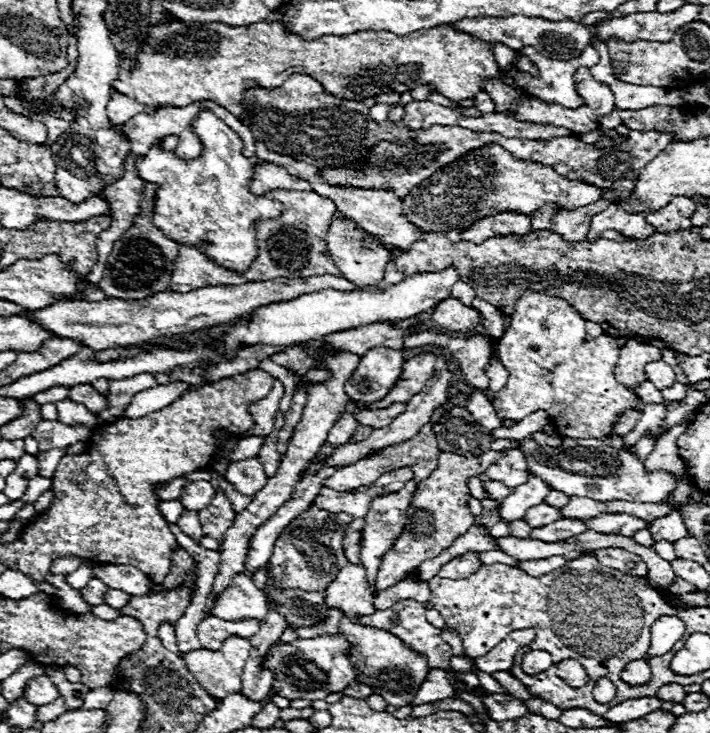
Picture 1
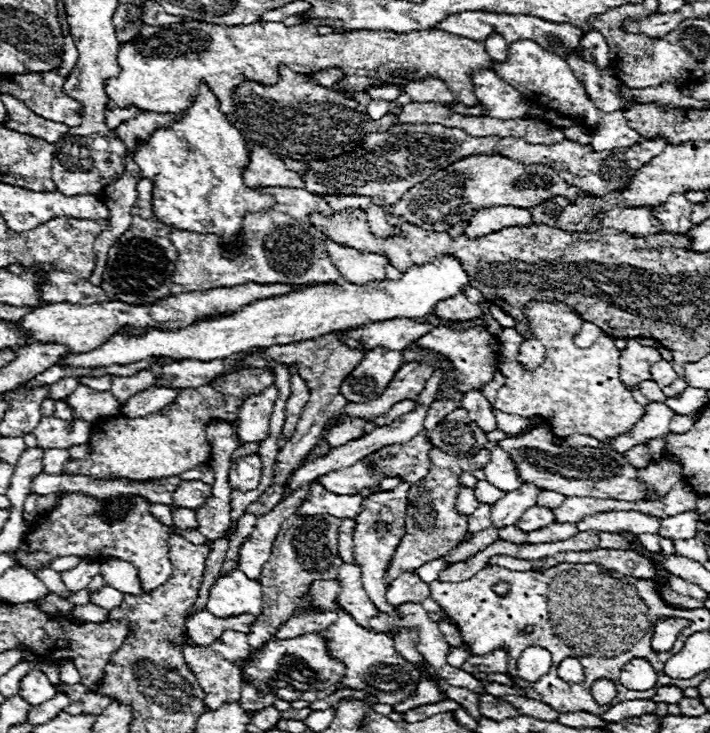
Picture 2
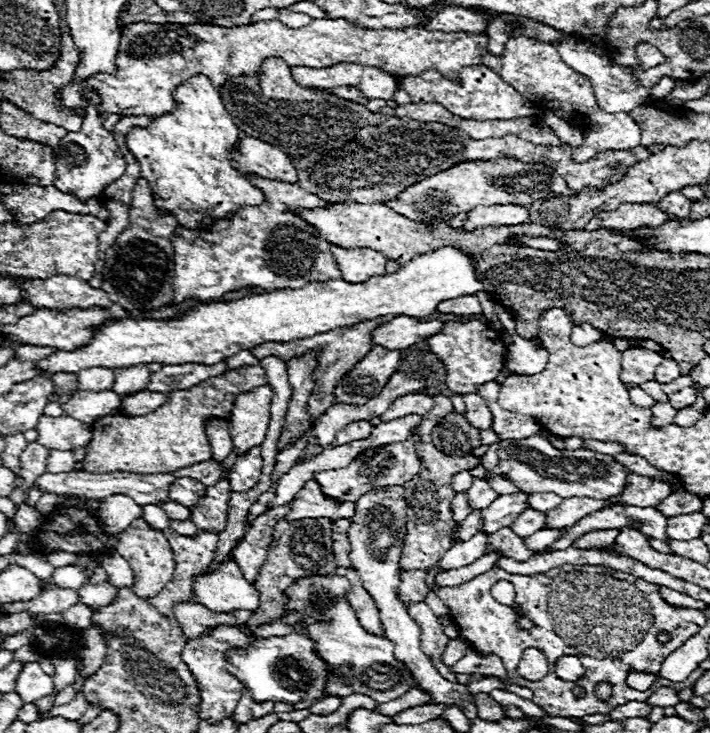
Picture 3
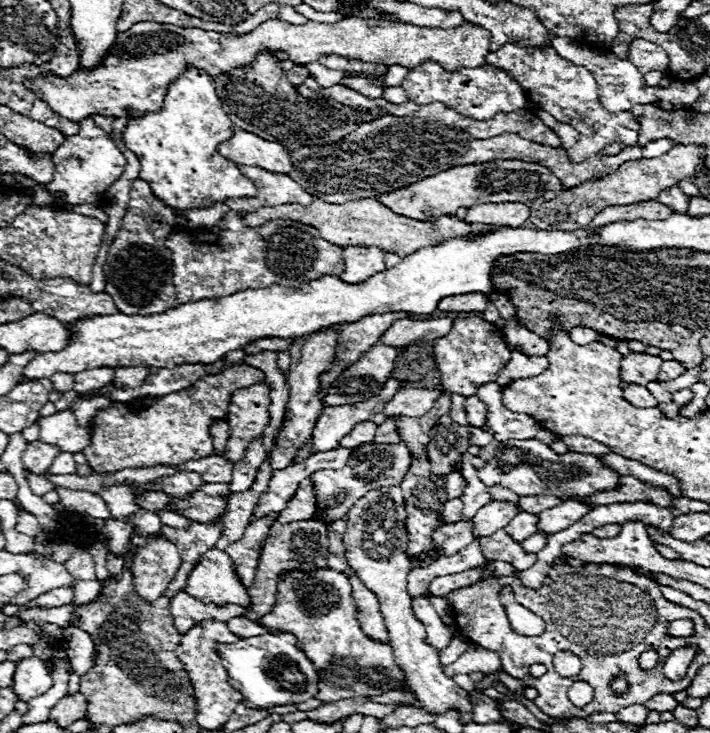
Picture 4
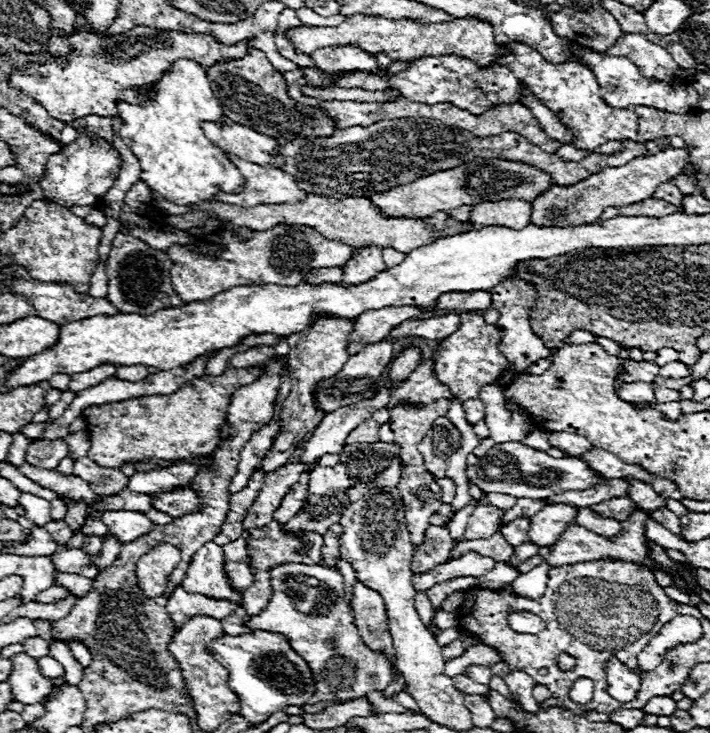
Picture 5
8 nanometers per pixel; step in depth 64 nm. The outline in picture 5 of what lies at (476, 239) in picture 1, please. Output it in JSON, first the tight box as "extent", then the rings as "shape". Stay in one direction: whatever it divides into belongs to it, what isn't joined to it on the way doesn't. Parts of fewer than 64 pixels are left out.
{"extent":[470,200,532,230],"shape":[[[500,200],[500,202],[480,202],[470,210],[470,222],[478,226],[506,226],[520,230],[530,224],[532,206],[524,200]]]}

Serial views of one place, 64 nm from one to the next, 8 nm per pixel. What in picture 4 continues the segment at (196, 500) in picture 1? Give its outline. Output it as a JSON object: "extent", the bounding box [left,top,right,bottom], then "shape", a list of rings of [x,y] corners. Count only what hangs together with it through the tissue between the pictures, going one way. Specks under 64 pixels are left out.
{"extent":[154,472,202,498],"shape":[[[176,472],[170,478],[162,478],[154,490],[160,490],[174,498],[188,498],[192,492],[202,488],[202,478],[196,472]]]}

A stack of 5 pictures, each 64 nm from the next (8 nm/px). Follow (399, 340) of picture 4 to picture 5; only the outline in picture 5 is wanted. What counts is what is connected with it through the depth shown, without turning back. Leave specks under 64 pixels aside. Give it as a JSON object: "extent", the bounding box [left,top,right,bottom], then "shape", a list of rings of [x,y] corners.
{"extent":[388,314,460,340],"shape":[[[448,314],[448,316],[438,316],[438,318],[402,322],[396,328],[392,328],[388,336],[392,340],[400,340],[400,338],[408,338],[408,336],[418,336],[418,338],[426,338],[426,340],[442,340],[442,338],[450,336],[458,326],[460,326],[460,316]]]}

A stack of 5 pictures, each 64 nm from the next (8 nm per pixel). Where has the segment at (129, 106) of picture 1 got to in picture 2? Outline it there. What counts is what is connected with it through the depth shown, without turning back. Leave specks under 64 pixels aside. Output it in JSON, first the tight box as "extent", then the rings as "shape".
{"extent":[106,106,140,130],"shape":[[[130,106],[130,112],[124,112],[124,108],[108,108],[108,110],[106,110],[106,124],[108,124],[110,130],[114,130],[114,128],[120,126],[122,122],[136,118],[138,112],[140,112],[140,110],[134,108],[134,106]]]}

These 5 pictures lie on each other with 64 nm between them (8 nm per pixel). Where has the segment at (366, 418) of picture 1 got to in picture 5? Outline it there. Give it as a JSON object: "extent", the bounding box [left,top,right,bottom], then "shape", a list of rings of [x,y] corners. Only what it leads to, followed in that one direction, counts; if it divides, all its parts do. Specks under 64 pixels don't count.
{"extent":[386,362,452,410],"shape":[[[432,362],[420,364],[400,388],[394,388],[392,398],[386,408],[392,410],[394,406],[402,406],[402,404],[404,406],[428,406],[440,398],[452,400],[452,392],[444,384],[440,384],[432,368],[434,368]]]}

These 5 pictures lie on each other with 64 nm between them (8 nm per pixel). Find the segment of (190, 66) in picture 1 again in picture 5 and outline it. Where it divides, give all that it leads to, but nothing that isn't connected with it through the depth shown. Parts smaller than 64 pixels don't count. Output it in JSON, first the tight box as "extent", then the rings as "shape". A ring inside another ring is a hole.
{"extent":[10,14,504,122],"shape":[[[354,14],[354,16],[348,16],[340,26],[328,26],[328,28],[296,26],[296,28],[290,28],[286,36],[294,44],[294,50],[306,56],[310,56],[318,48],[348,46],[348,44],[358,46],[370,56],[384,52],[390,56],[390,60],[406,60],[406,62],[412,62],[422,56],[456,54],[474,64],[490,64],[498,54],[504,54],[504,46],[498,46],[494,42],[492,26],[476,18],[460,18],[450,24],[420,24],[420,22],[408,22],[408,20],[390,20],[380,16]],[[134,26],[128,32],[110,36],[106,40],[94,34],[72,34],[70,38],[74,50],[70,58],[70,66],[64,70],[56,62],[46,66],[30,64],[28,70],[16,72],[10,78],[10,84],[30,94],[36,102],[40,102],[52,118],[62,122],[74,122],[92,114],[98,116],[118,116],[116,104],[130,102],[140,104],[144,96],[134,96],[156,84],[164,72],[174,66],[180,58],[190,58],[196,64],[210,68],[216,62],[238,60],[244,58],[250,48],[248,42],[238,42],[232,46],[220,44],[210,34],[184,34],[176,30],[156,30],[150,26]]]}

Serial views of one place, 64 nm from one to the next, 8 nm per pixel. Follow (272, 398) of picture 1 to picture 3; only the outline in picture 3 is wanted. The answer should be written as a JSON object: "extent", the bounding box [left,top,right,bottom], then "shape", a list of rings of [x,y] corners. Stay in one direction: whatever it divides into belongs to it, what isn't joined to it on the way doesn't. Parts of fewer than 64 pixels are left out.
{"extent":[228,386,270,454],"shape":[[[258,386],[258,390],[244,396],[240,394],[240,398],[236,398],[232,418],[228,420],[236,454],[244,454],[252,446],[260,446],[264,442],[270,422],[270,404],[270,386]]]}

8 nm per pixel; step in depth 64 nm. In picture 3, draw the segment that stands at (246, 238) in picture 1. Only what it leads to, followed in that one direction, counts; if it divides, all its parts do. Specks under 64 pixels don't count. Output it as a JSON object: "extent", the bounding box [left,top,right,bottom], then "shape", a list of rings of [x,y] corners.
{"extent":[126,76,264,230],"shape":[[[194,76],[192,80],[176,88],[174,98],[178,106],[176,110],[172,110],[172,114],[164,114],[152,120],[146,128],[132,130],[126,142],[126,146],[130,148],[130,152],[142,168],[142,178],[150,182],[154,204],[160,210],[170,212],[176,218],[176,222],[188,230],[210,230],[218,220],[236,212],[240,206],[264,204],[264,194],[258,188],[254,188],[246,178],[242,178],[232,166],[230,152],[240,142],[240,130],[234,126],[230,114],[222,104],[220,94],[214,90],[210,80],[204,76]]]}

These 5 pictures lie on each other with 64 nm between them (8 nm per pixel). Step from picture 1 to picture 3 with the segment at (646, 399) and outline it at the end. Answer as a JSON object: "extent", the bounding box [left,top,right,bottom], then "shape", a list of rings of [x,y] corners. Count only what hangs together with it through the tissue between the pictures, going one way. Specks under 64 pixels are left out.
{"extent":[640,380,668,402],"shape":[[[650,380],[650,382],[644,382],[640,388],[642,388],[648,396],[652,396],[656,402],[668,402],[668,394],[664,394],[664,390],[662,390],[662,384],[660,384],[660,382]]]}

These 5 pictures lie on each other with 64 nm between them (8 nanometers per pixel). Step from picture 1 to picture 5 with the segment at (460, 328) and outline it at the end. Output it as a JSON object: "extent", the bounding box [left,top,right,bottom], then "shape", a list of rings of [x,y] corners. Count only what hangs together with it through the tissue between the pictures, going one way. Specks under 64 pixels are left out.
{"extent":[438,290,492,312],"shape":[[[476,290],[476,292],[448,292],[448,294],[440,296],[438,308],[472,312],[472,310],[486,310],[486,308],[490,308],[490,302],[492,302],[490,292],[484,292],[484,290]]]}

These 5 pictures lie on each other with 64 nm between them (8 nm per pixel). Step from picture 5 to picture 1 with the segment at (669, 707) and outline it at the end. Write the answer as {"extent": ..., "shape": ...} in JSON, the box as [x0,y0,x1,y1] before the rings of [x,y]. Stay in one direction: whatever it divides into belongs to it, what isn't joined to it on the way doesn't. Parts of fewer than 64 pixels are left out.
{"extent":[656,682,686,702],"shape":[[[670,682],[670,684],[664,684],[664,686],[658,690],[658,694],[656,694],[656,696],[658,696],[658,698],[662,698],[662,700],[684,702],[684,698],[686,698],[686,692],[684,692],[684,686],[678,686],[678,684]]]}

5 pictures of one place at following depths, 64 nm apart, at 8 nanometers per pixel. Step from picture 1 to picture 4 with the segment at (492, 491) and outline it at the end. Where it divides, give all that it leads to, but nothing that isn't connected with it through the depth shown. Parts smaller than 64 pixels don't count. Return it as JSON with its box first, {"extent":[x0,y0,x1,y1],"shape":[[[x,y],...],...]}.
{"extent":[462,465,492,520],"shape":[[[465,465],[462,472],[468,478],[468,486],[466,486],[464,494],[462,494],[462,500],[464,500],[462,518],[466,520],[466,518],[472,518],[480,510],[480,506],[486,506],[488,502],[492,502],[492,496],[488,492],[488,486],[484,486],[484,482],[480,482],[476,478],[476,472],[474,472],[472,466]]]}

